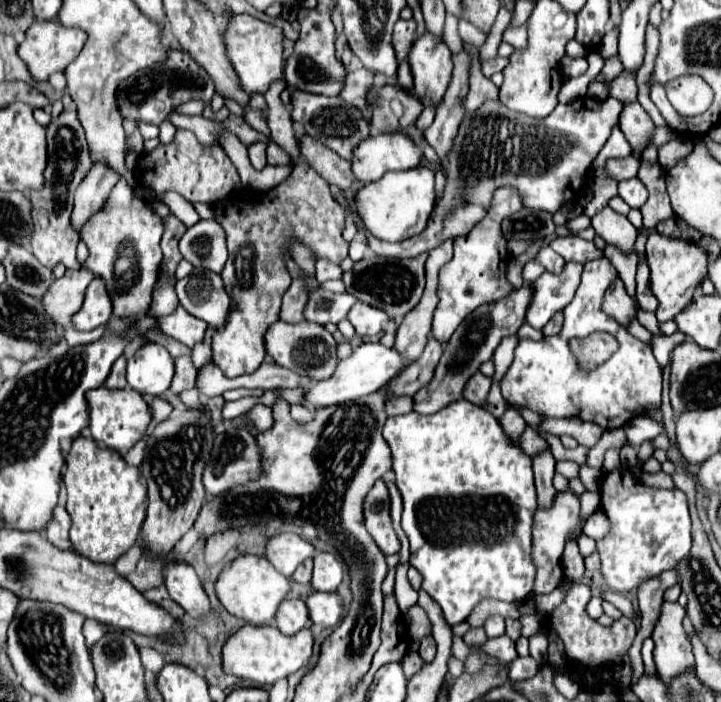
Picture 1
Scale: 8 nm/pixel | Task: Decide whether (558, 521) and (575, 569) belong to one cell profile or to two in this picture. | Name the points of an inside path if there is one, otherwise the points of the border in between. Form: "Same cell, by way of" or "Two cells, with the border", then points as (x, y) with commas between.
Two cells, with the border (565, 578), (563, 567), (561, 566), (565, 542), (571, 532), (578, 531)

